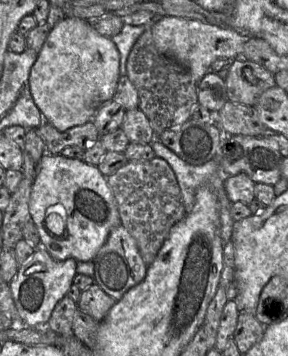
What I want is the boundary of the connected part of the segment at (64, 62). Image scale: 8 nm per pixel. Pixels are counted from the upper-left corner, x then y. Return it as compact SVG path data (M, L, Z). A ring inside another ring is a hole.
M65 17L48 34L31 68L29 85L33 100L45 122L64 132L92 121L97 110L113 100L119 78L120 53L112 39L98 33L87 20Z

